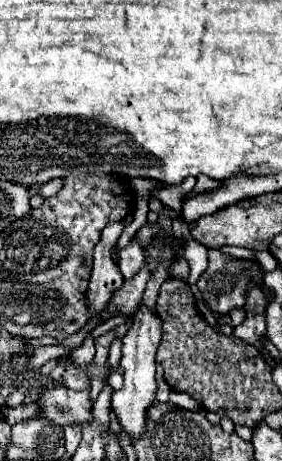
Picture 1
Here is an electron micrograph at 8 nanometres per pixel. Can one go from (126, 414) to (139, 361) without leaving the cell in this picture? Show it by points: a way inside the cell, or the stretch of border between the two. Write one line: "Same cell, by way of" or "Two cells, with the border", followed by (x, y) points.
Same cell, by way of (128, 414), (138, 396)

